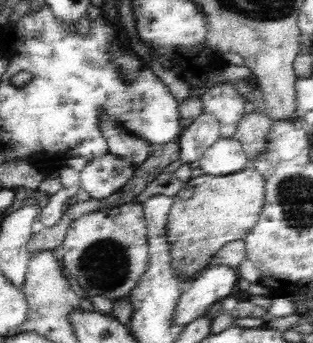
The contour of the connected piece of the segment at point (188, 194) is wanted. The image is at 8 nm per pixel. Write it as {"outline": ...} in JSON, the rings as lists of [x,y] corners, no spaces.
{"outline":[[[250,165],[238,173],[218,177],[203,174],[183,184],[166,219],[167,255],[179,279],[194,277],[208,267],[210,258],[224,245],[248,235],[265,202],[264,185],[264,176]]]}

